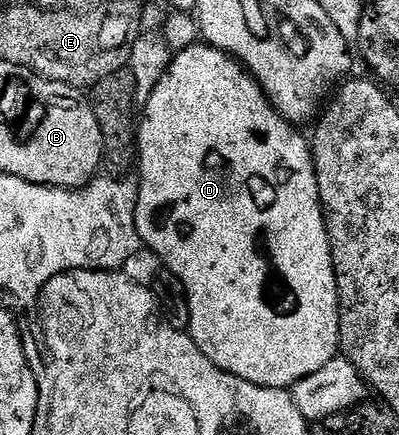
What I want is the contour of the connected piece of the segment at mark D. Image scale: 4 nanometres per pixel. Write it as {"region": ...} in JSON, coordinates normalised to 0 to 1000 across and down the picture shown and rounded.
{"region":[[[496,99],[446,120],[431,133],[424,156],[398,182],[383,214],[361,234],[358,253],[363,271],[341,290],[341,338],[356,347],[363,398],[348,411],[348,423],[343,425],[338,513],[343,515],[343,536],[353,545],[356,556],[383,559],[373,554],[404,554],[396,563],[388,563],[388,575],[396,589],[404,591],[406,611],[421,623],[426,618],[454,644],[454,655],[464,662],[464,683],[474,690],[474,749],[469,749],[469,763],[481,775],[484,786],[499,798],[499,807],[509,807],[509,816],[519,816],[519,825],[529,825],[529,834],[539,834],[539,844],[549,844],[559,853],[569,853],[619,880],[639,880],[672,894],[724,894],[737,885],[747,885],[759,871],[789,862],[789,853],[820,844],[820,834],[830,834],[835,823],[847,818],[855,789],[855,690],[845,676],[845,625],[835,621],[835,572],[825,563],[825,545],[634,545],[634,526],[644,526],[644,517],[634,517],[634,508],[644,508],[644,453],[654,453],[654,425],[664,425],[664,416],[654,416],[654,407],[684,407],[684,398],[694,398],[694,361],[714,361],[714,271],[694,262],[694,253],[684,248],[679,234],[654,232],[662,211],[657,205],[634,205],[639,189],[642,182],[607,156],[596,143],[586,140],[571,122],[561,122],[554,113],[536,113],[529,103]]]}

